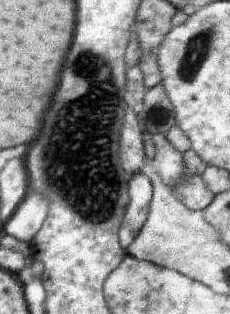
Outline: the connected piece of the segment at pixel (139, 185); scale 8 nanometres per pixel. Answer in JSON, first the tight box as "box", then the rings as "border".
{"box":[119,171,152,248],"border":[[[145,171],[135,172],[127,182],[129,188],[129,202],[123,212],[121,228],[119,228],[119,244],[127,248],[127,244],[135,238],[137,230],[145,224],[149,214],[152,199],[152,186]]]}

